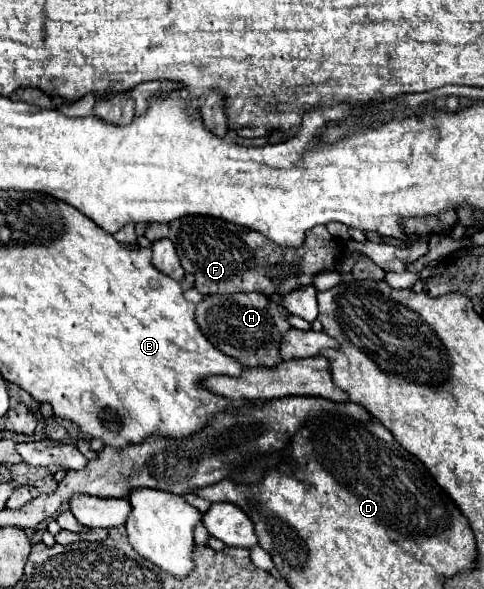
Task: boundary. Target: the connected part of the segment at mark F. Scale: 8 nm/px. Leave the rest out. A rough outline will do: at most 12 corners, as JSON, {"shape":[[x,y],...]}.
{"shape":[[199,215],[149,223],[203,295],[287,295],[335,269],[325,227],[297,249]]}

